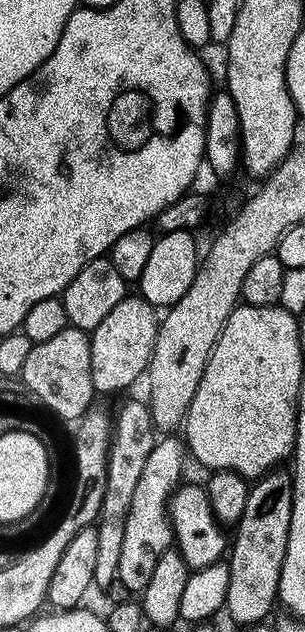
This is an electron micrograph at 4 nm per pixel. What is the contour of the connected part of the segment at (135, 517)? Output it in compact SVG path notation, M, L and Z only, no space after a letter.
M176 435L158 439L147 456L124 526L122 553L119 554L117 580L133 594L139 594L151 580L152 571L166 549L174 543L173 526L169 520L168 501L182 481L183 458L187 454L185 442Z

